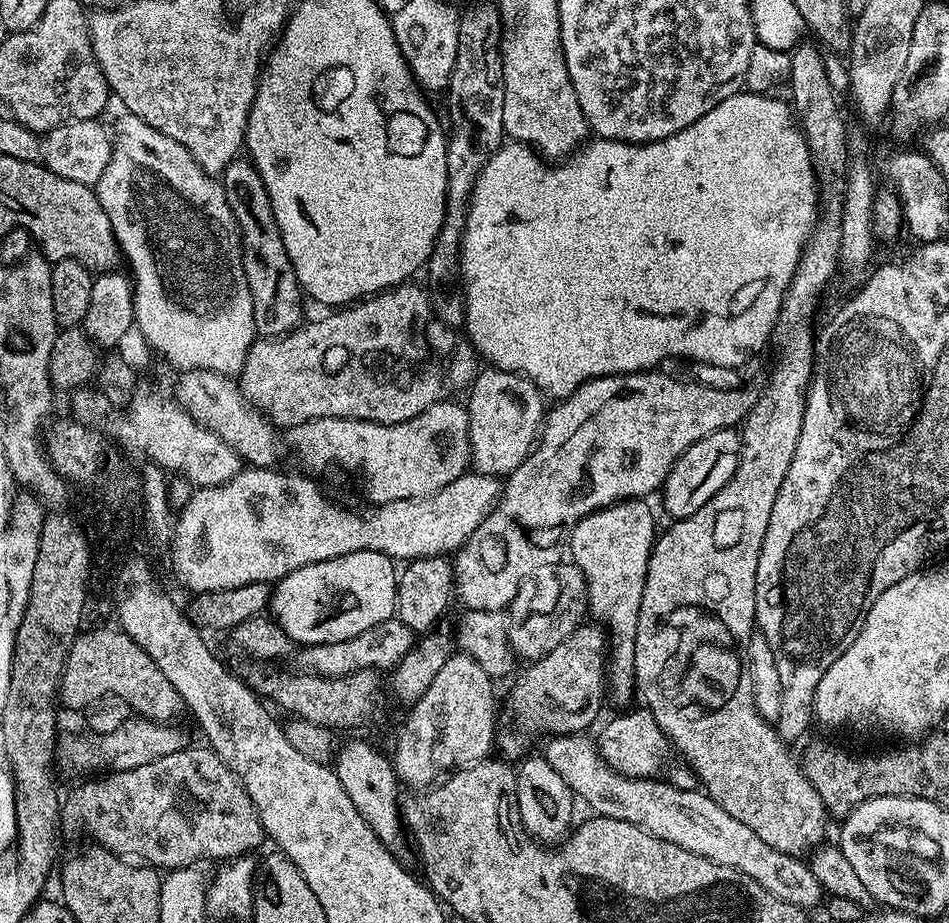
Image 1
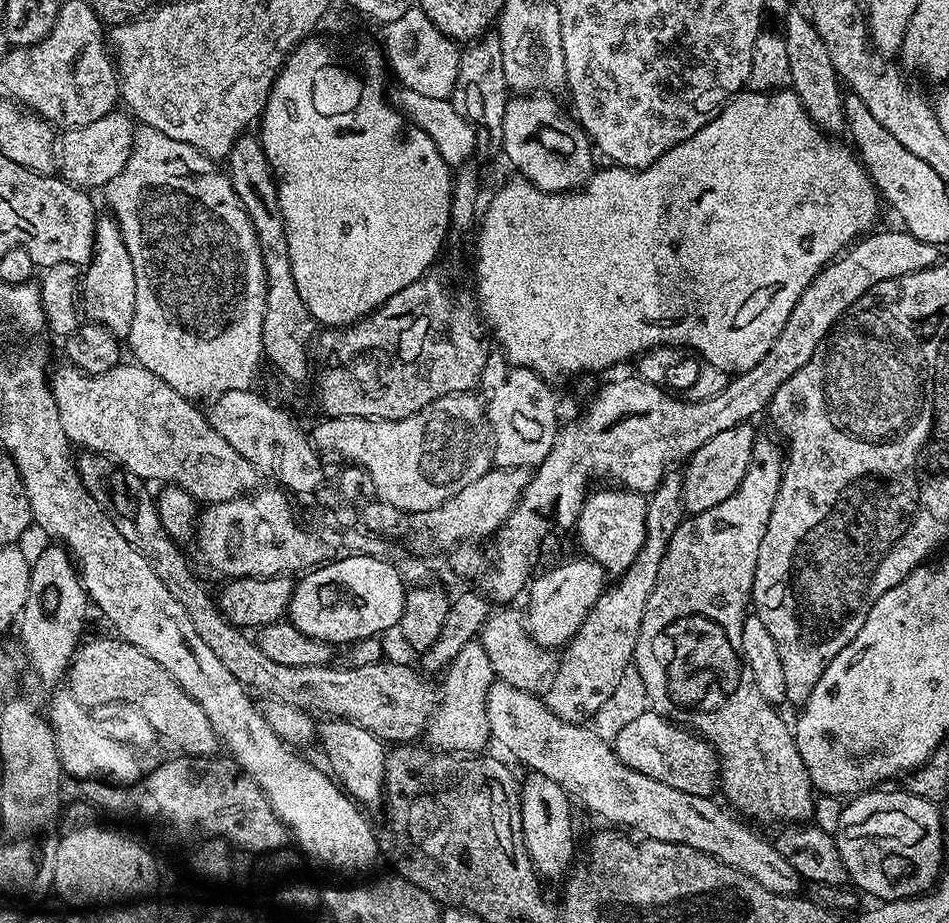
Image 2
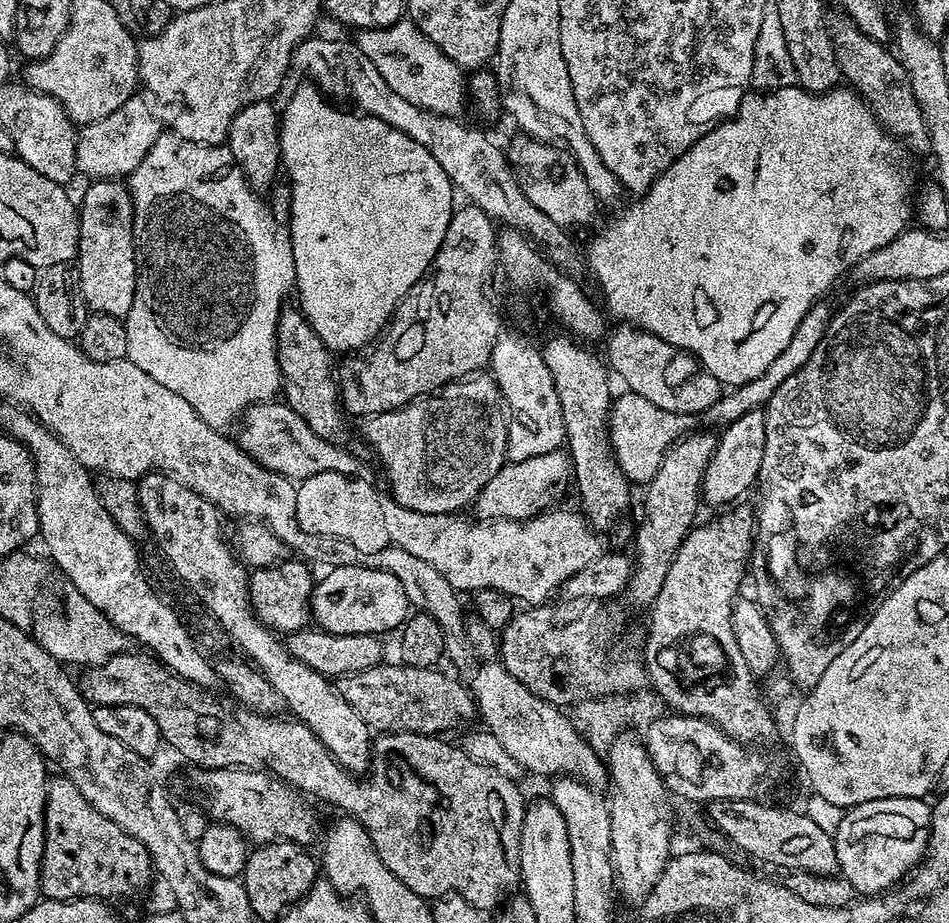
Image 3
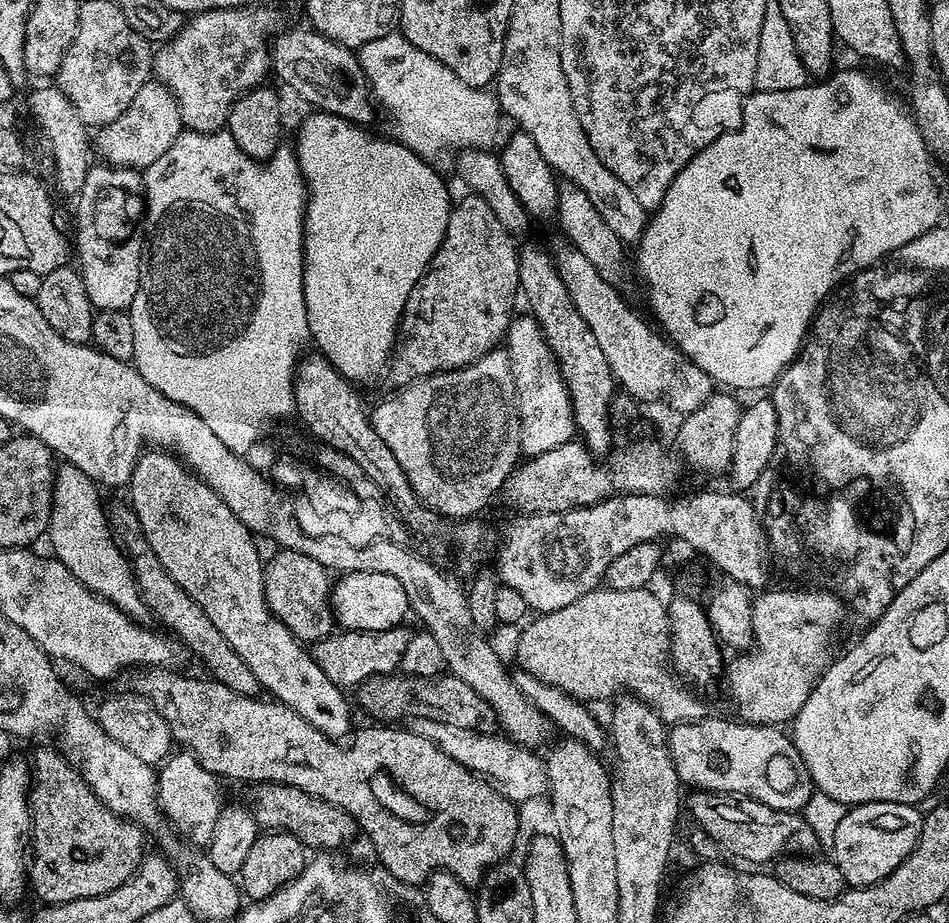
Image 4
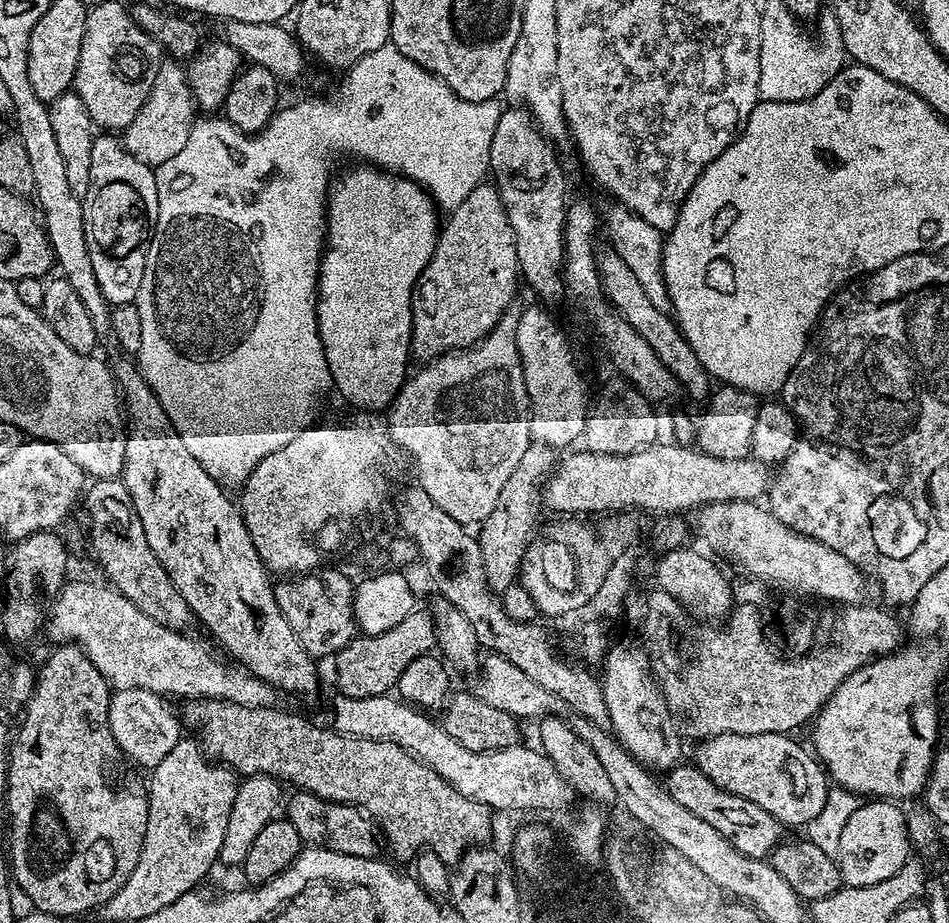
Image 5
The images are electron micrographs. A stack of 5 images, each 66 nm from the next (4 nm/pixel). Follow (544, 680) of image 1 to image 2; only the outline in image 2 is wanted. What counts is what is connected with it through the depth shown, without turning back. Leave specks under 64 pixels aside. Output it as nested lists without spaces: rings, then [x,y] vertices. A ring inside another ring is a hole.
[[[665,475],[664,481],[648,496],[646,538],[642,542],[642,550],[638,550],[638,558],[634,558],[631,566],[619,575],[617,580],[620,581],[613,588],[612,585],[605,587],[596,605],[586,614],[581,628],[558,656],[558,667],[542,699],[554,715],[568,723],[579,724],[596,715],[606,698],[614,693],[623,670],[633,663],[642,614],[654,588],[658,566],[666,554],[671,536],[686,516],[684,502],[680,498],[681,477],[672,475]]]

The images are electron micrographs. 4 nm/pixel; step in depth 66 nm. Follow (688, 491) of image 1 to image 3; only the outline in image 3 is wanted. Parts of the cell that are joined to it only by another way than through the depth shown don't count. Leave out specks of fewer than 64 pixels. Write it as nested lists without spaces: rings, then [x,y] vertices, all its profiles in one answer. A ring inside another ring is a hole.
[[[757,410],[742,414],[742,418],[727,425],[721,432],[724,433],[719,433],[716,449],[704,471],[704,481],[700,484],[700,491],[705,505],[732,506],[739,501],[736,499],[755,482],[756,475],[761,475],[764,467],[764,447],[766,446],[764,413]]]

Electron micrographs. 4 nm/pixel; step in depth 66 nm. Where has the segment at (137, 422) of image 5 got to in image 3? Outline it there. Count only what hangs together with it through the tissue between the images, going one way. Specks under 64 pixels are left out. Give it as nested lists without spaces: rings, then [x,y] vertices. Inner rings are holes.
[[[150,472],[147,476],[141,476],[138,481],[140,489],[140,505],[144,515],[144,523],[150,536],[156,539],[156,544],[160,547],[162,555],[168,559],[168,564],[172,567],[172,572],[197,596],[204,600],[207,615],[213,616],[217,624],[220,625],[223,635],[236,640],[236,644],[245,652],[247,659],[261,674],[274,686],[277,697],[289,708],[291,715],[303,724],[318,738],[322,744],[336,759],[337,763],[349,772],[349,774],[364,774],[369,771],[372,763],[372,741],[373,733],[368,724],[362,722],[362,714],[354,710],[344,698],[339,689],[329,680],[329,677],[318,674],[310,670],[298,658],[289,654],[287,647],[278,641],[277,633],[265,626],[261,620],[252,612],[252,606],[248,601],[248,573],[239,556],[235,555],[230,544],[224,541],[224,528],[220,525],[222,513],[219,508],[213,506],[209,500],[202,498],[202,494],[194,494],[182,482],[178,482],[174,477],[167,476],[165,472]]]

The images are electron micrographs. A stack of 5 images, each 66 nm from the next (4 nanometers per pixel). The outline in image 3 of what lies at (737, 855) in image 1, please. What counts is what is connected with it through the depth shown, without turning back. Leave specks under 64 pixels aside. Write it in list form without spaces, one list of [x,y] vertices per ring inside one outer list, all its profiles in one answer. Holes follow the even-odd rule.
[[[499,661],[482,665],[474,674],[470,691],[477,703],[485,729],[505,747],[521,769],[542,776],[575,776],[590,786],[607,783],[608,771],[603,757],[576,731],[571,719],[557,705],[534,694]]]

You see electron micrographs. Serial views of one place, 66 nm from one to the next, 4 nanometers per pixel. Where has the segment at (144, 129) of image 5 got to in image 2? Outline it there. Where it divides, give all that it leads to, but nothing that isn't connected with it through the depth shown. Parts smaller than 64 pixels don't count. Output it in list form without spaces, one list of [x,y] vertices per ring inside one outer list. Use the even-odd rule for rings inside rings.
[[[114,110],[108,116],[98,118],[98,122],[90,122],[86,126],[69,127],[65,136],[58,140],[58,172],[63,179],[77,188],[85,190],[103,189],[104,185],[121,172],[132,153],[132,137],[134,135],[134,120],[127,111]]]

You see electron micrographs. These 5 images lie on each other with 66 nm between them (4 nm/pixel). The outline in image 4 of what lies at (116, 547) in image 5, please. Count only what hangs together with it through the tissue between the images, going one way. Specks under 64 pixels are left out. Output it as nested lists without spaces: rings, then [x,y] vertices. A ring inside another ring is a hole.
[[[127,503],[116,504],[113,508],[107,509],[106,515],[109,528],[127,555],[132,577],[140,587],[140,597],[143,598],[149,613],[153,617],[157,616],[169,628],[167,631],[173,637],[176,635],[208,667],[207,675],[211,679],[243,696],[259,697],[262,689],[258,678],[254,678],[254,673],[250,671],[250,666],[246,666],[246,662],[238,658],[234,646],[230,646],[230,642],[222,638],[218,626],[214,626],[214,622],[206,618],[206,610],[202,610],[202,606],[198,606],[194,598],[190,598],[190,594],[186,594],[186,590],[182,590],[182,586],[178,586],[178,582],[174,582],[174,578],[166,574],[166,566],[162,566],[162,562],[158,562],[158,554],[150,550],[142,526],[136,517],[136,511]]]

